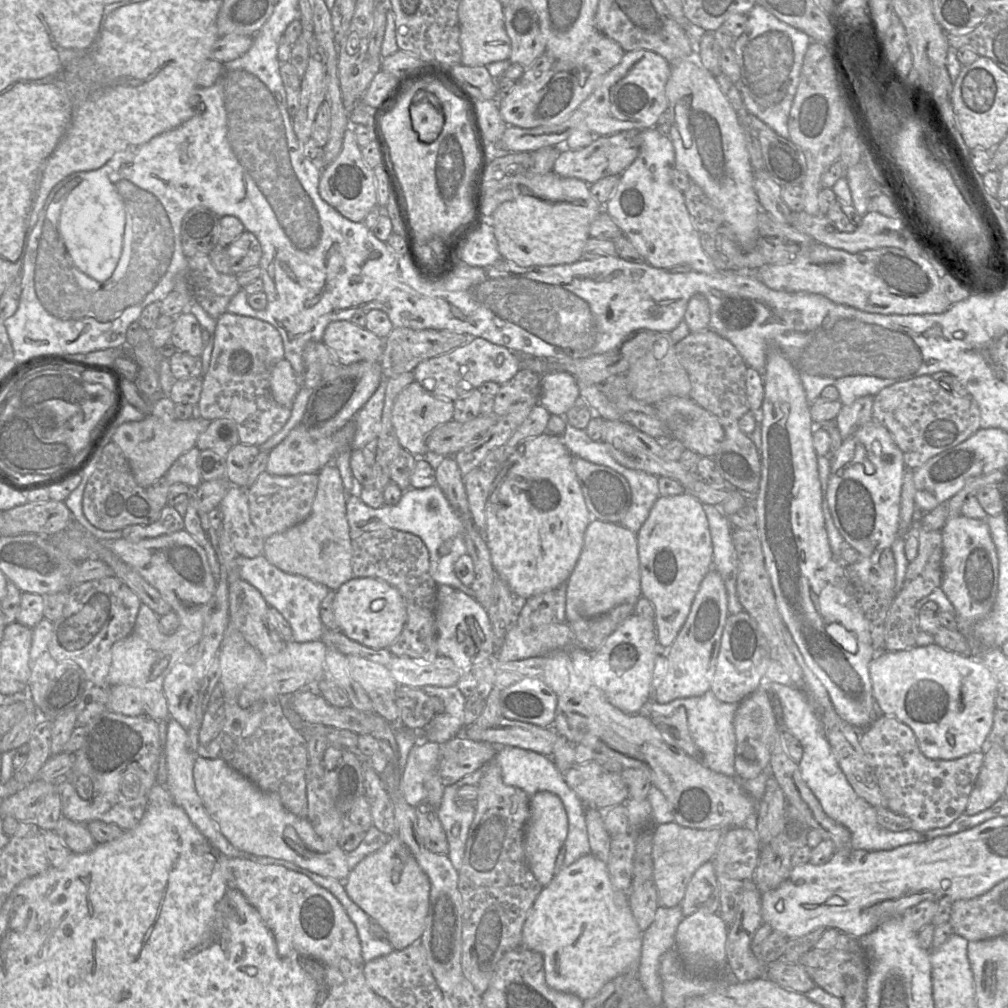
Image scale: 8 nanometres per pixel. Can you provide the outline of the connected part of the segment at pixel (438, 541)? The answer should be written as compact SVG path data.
M437 484L422 489L409 487L404 490L398 503L379 508L366 505L360 500L357 493L348 492L346 517L352 539L365 532L382 528L395 529L418 536L429 551L430 574L436 583L451 586L474 597L474 591L464 585L454 572L456 561L462 555L467 554L464 541L464 525Z

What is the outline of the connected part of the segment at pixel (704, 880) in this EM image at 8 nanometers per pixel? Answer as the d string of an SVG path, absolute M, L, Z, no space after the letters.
M712 861L702 864L690 879L680 904L684 917L700 909L718 914L720 893Z

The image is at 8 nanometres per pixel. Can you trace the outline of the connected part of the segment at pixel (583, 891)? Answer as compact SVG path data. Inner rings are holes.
M592 854L581 857L571 865L561 868L552 881L543 887L536 898L522 929L521 945L525 948L538 952L544 959L545 980L547 985L557 991L572 993L582 1000L595 996L610 981L618 976L637 972L642 949L642 932L639 930L629 904L629 893L615 888L612 884L608 864L594 857Z

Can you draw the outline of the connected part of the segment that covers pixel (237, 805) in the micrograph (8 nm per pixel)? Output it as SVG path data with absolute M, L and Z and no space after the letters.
M198 756L193 768L195 789L210 817L218 824L221 833L237 849L256 856L282 859L292 862L324 877L345 881L350 872L347 852L337 845L337 840L324 841L314 831L307 818L288 811L276 793L259 789L248 778L233 769L222 759Z

